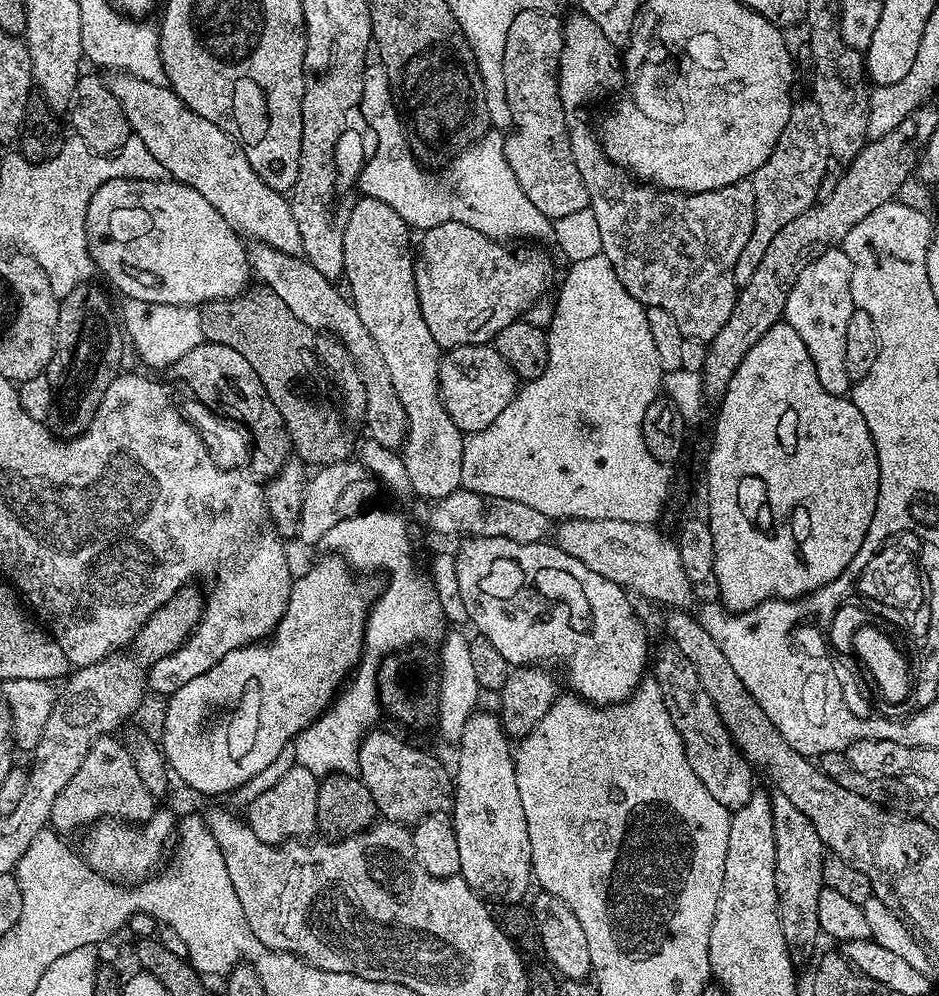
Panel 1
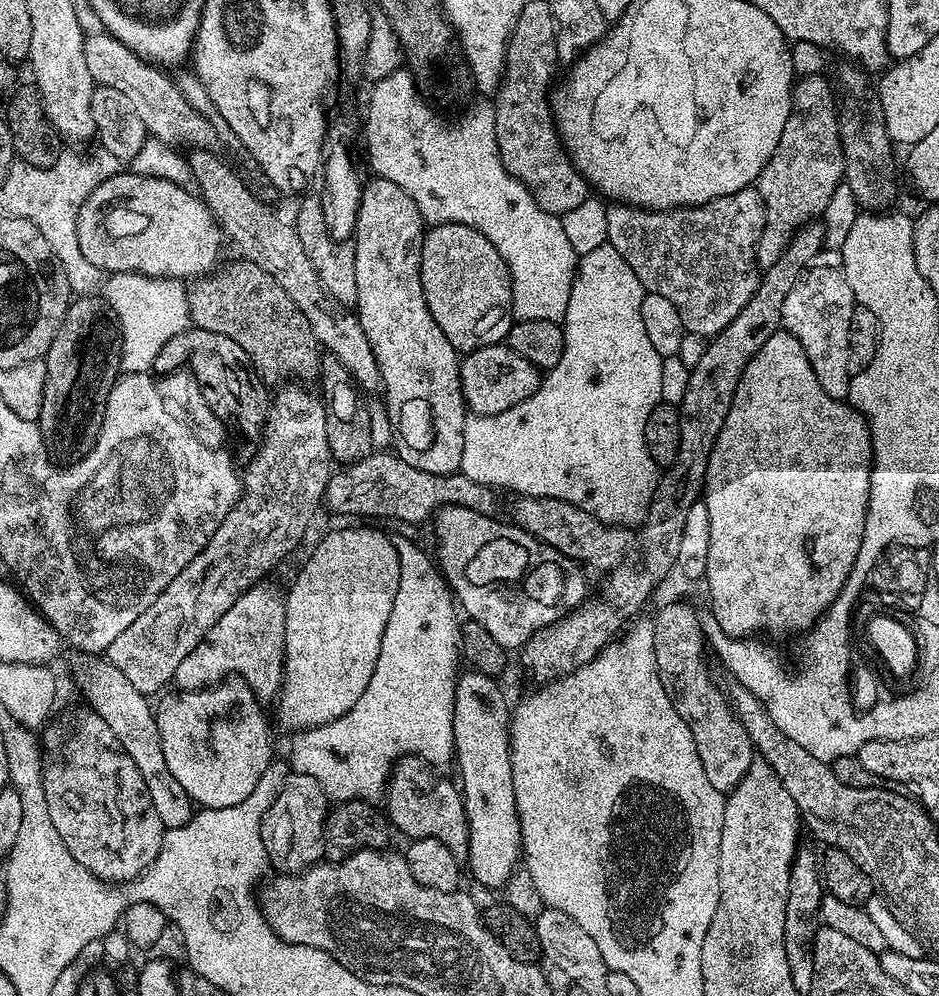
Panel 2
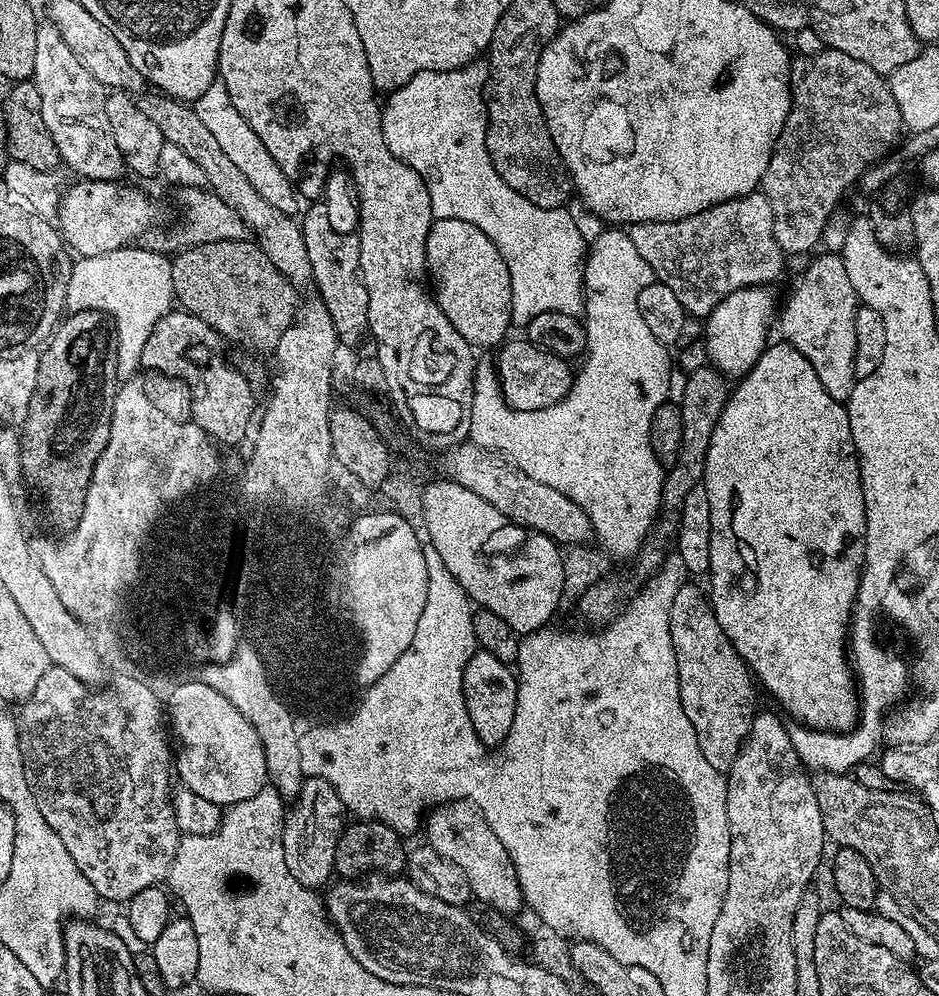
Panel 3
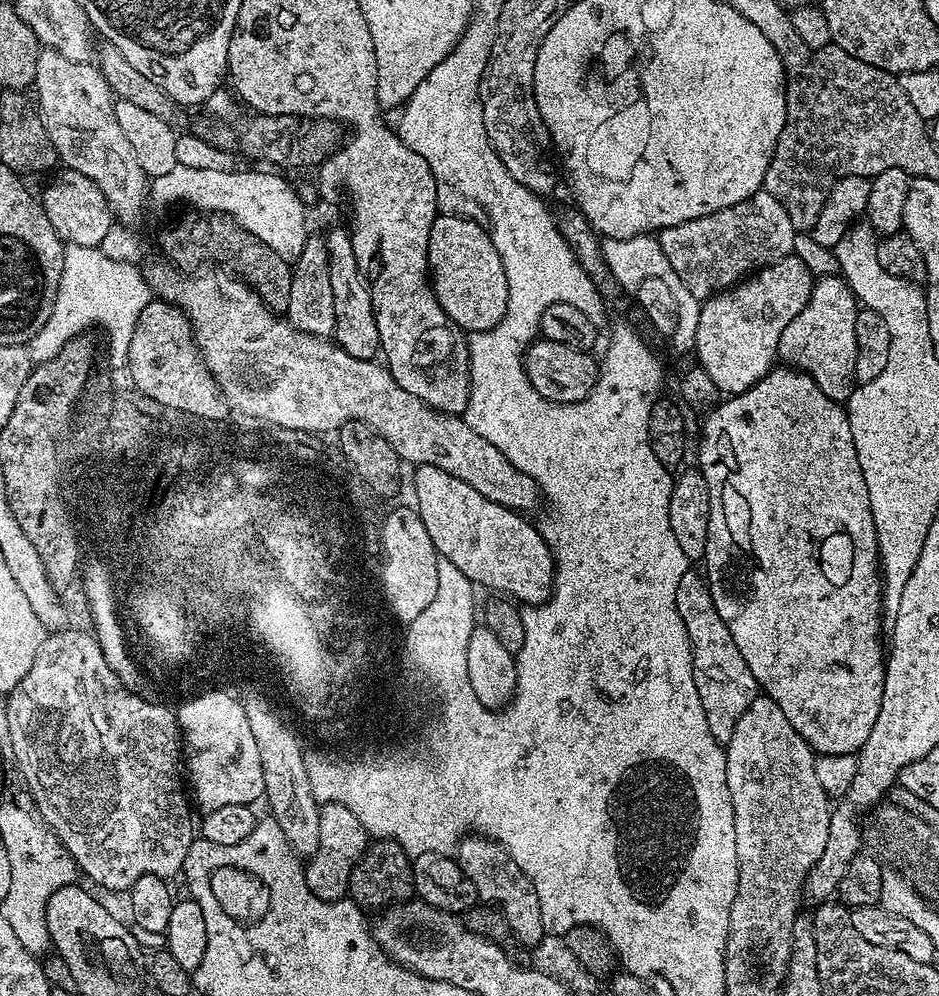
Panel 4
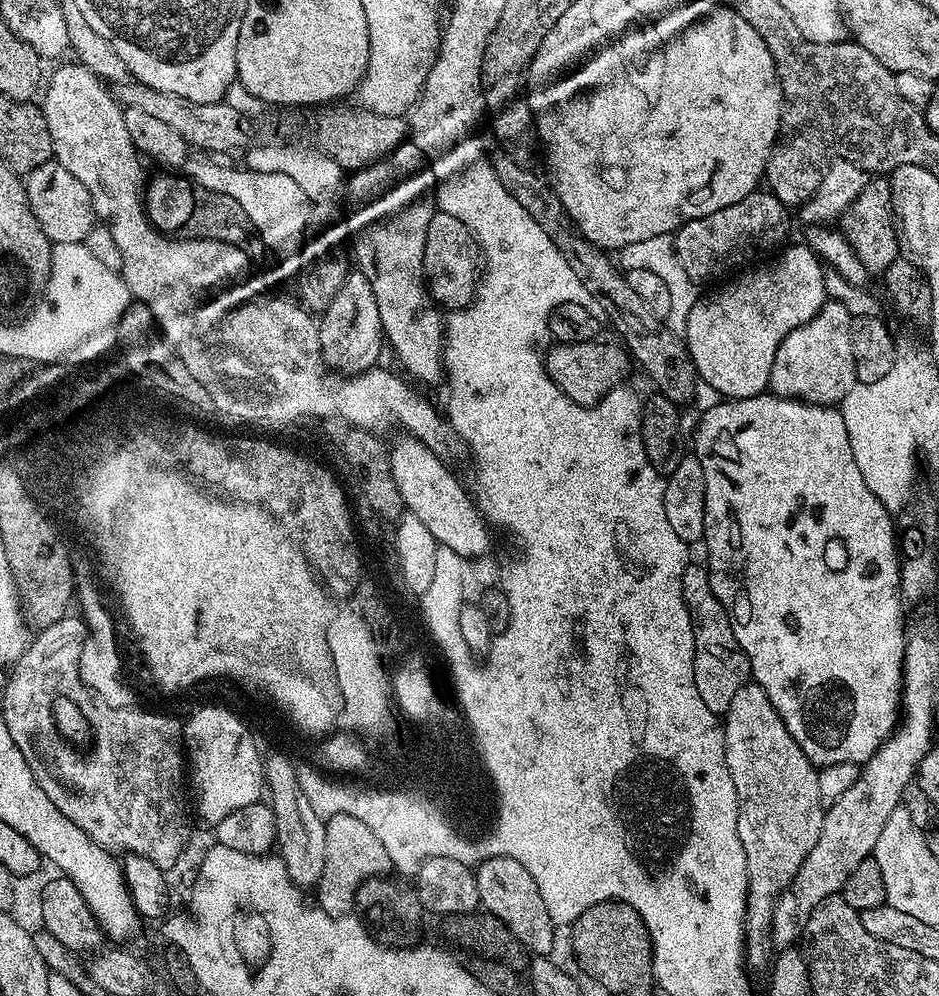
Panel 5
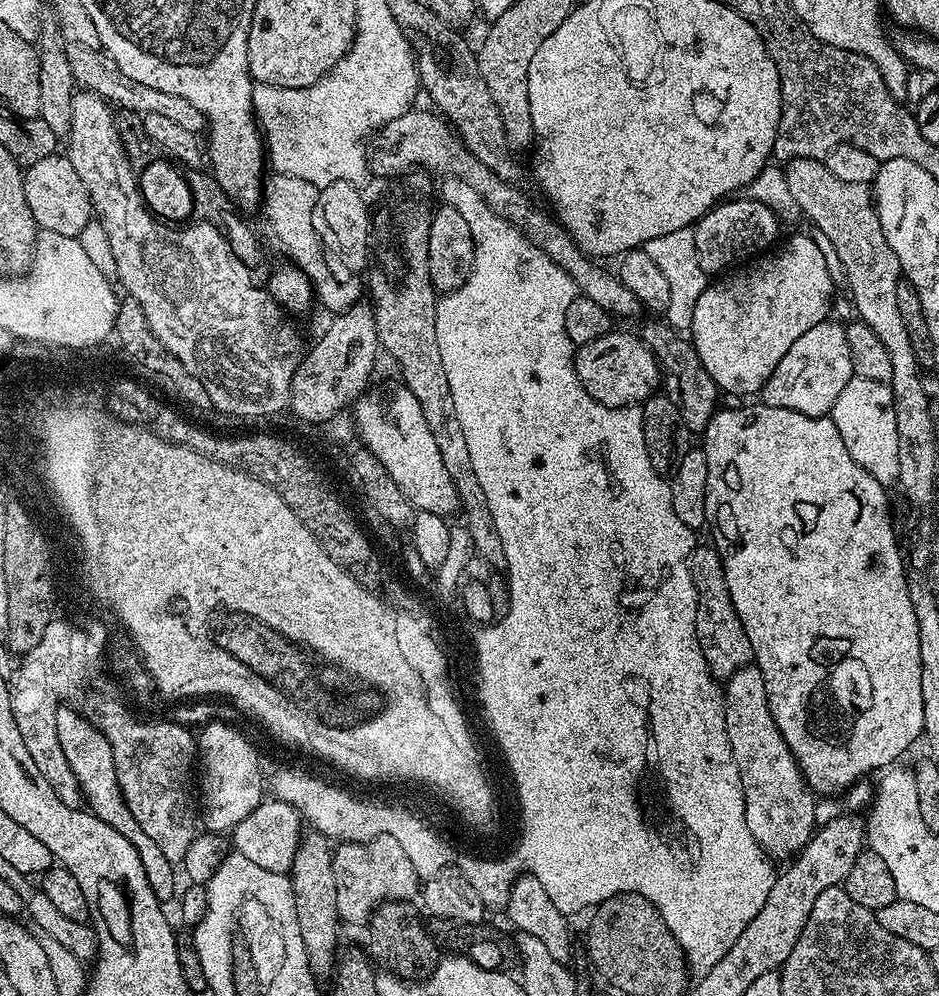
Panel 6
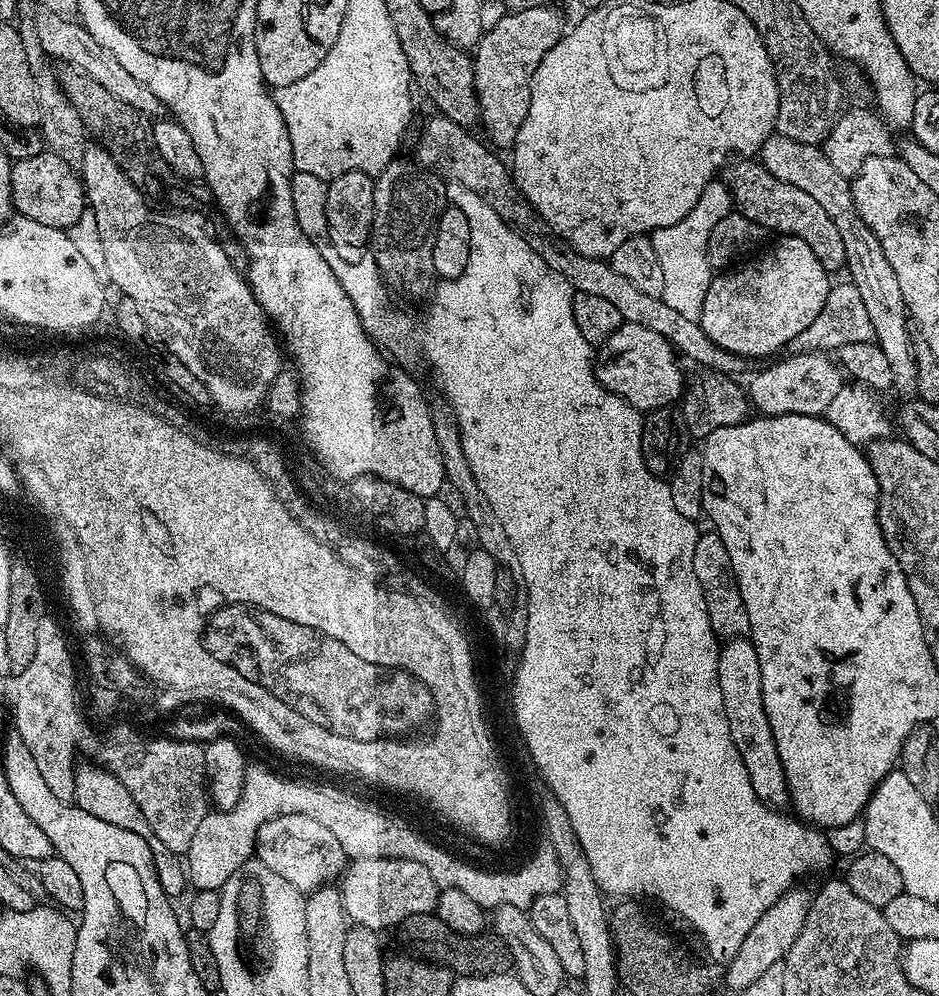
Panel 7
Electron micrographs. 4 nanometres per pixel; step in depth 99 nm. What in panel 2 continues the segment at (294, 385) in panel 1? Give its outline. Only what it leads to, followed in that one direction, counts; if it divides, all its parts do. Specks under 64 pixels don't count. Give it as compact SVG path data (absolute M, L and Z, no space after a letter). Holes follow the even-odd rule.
M243 258L235 259L229 264L221 263L207 276L195 277L187 285L191 323L238 342L246 350L254 370L269 386L279 385L294 375L304 376L311 368L313 371L318 364L315 352L318 345L306 314L294 306L290 294L262 266Z

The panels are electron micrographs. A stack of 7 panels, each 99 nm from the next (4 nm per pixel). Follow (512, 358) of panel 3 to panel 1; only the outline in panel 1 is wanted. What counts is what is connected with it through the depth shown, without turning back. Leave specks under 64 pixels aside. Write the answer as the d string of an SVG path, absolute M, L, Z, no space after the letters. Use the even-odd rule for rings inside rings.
M491 343L467 344L447 349L440 358L438 378L440 397L446 406L446 414L450 414L454 426L458 426L465 434L486 430L486 426L490 426L490 422L494 422L494 418L498 418L498 414L502 414L502 410L510 406L518 391L518 377L514 374L514 370L510 370L506 358L502 358L502 354L498 354Z

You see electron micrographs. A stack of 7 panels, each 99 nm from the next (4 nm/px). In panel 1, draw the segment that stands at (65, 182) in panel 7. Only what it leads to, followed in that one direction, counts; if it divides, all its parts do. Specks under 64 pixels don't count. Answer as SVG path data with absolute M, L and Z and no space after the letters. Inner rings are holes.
M114 178L98 186L86 210L86 238L88 254L99 275L101 272L121 292L121 297L131 300L199 306L211 300L228 300L231 296L238 296L250 284L245 241L220 217L218 210L214 210L214 206L198 194L198 190L171 178Z

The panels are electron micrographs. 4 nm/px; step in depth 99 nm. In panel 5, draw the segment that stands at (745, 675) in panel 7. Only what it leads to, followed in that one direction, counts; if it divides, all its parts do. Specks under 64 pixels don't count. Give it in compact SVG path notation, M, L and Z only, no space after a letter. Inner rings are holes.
M754 682L743 684L734 694L727 712L723 713L726 766L730 766L730 778L734 778L734 790L738 794L738 838L742 838L742 850L746 850L746 874L748 875L748 912L744 916L744 947L749 969L767 969L774 959L772 942L772 911L778 898L790 886L798 874L806 854L818 846L818 834L822 834L824 813L822 795L819 793L817 765L802 754L802 746L794 742L790 730L782 722L778 710L766 698L766 690Z

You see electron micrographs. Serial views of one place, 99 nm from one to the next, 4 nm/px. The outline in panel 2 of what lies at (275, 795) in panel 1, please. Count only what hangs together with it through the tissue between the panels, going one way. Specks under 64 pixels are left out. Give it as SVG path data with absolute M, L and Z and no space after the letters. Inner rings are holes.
M301 772L289 775L262 821L264 845L270 850L275 863L277 860L284 867L281 869L299 874L321 863L324 856L324 823L329 811L328 795L322 790L318 778L310 778Z

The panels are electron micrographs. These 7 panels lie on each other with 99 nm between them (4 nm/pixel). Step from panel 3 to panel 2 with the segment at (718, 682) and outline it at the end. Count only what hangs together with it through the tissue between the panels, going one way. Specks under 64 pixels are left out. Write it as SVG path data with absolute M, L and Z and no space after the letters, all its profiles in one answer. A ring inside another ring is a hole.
M668 604L654 616L654 646L656 647L656 669L666 686L666 694L678 710L678 718L686 722L702 758L702 770L714 785L714 790L725 794L733 792L746 770L750 770L754 749L742 722L732 712L731 703L708 673L704 661L706 639L700 625L700 612L688 604Z

